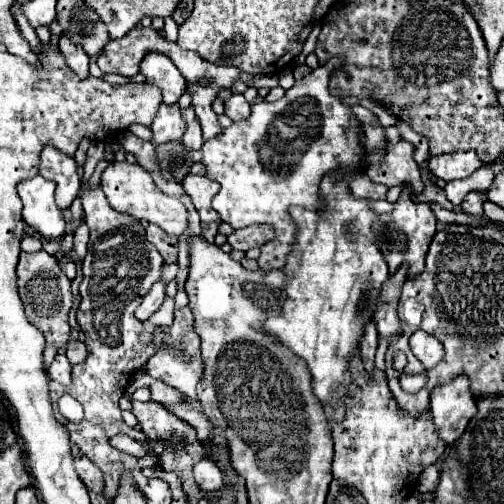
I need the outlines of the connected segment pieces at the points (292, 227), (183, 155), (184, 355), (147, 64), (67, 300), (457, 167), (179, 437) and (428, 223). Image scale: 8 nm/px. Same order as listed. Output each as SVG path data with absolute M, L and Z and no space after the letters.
M336 58L318 66L300 82L294 82L278 102L256 100L248 120L234 122L218 138L204 142L202 162L206 166L206 176L222 186L212 200L212 208L234 228L270 224L276 232L274 240L262 246L258 258L262 270L284 268L286 256L296 242L296 224L292 216L288 216L288 208L324 208L324 204L320 204L320 180L326 174L339 168L359 173L355 177L351 173L350 191L354 196L382 200L388 192L384 184L374 184L364 171L361 172L363 148L356 140L356 136L360 136L360 122L348 104L328 92L328 78L340 62L342 60Z
M172 140L168 144L156 146L156 160L160 170L166 172L164 178L174 182L182 182L190 174L190 168L194 164L192 150L184 148L180 140Z
M188 306L174 310L174 322L170 326L164 326L164 344L156 350L154 356L146 362L146 372L152 378L158 378L178 392L182 392L188 398L198 400L196 396L196 384L202 378L202 358L200 358L200 338L194 332L194 316Z
M160 52L148 54L140 64L140 72L146 76L148 84L154 84L162 90L166 104L176 104L186 88L184 76L178 72L172 60Z
M20 252L18 260L18 294L24 302L24 312L30 324L34 324L46 338L44 346L44 368L54 360L60 346L66 344L70 336L68 326L68 312L72 306L72 294L70 294L70 280L64 276L64 272L58 266L58 260L50 256L48 252Z
M452 152L452 154L440 154L440 156L432 156L428 162L430 172L444 180L460 180L460 178L468 178L472 172L476 172L482 166L480 158L476 156L476 152Z
M134 402L132 412L134 412L138 424L142 426L142 430L146 432L148 440L154 442L154 444L148 444L148 446L150 446L150 448L156 452L156 456L160 458L160 468L166 470L166 472L176 472L176 474L180 474L180 478L184 480L184 492L186 492L186 494L192 496L196 490L200 492L198 484L196 484L194 478L190 476L194 464L200 462L202 458L206 458L206 456L204 456L204 448L202 448L202 444L200 444L198 438L196 438L196 430L194 430L190 424L182 422L182 420L180 420L178 416L174 416L172 412L168 412L168 410L166 410L162 404L158 404L158 402Z
M408 188L402 190L402 194L400 194L400 198L396 200L394 210L392 210L390 216L392 216L394 228L406 238L406 242L404 242L404 240L402 240L402 242L400 242L400 240L396 240L396 242L392 242L392 240L380 242L380 252L382 252L382 256L384 256L386 264L388 264L388 270L390 270L390 274L394 274L396 268L398 268L402 262L408 262L408 264L410 264L410 276L418 276L418 274L424 270L424 258L426 258L428 246L430 246L430 242L432 242L432 236L436 234L436 216L434 216L434 212L430 210L428 204L424 204L424 202L414 202Z

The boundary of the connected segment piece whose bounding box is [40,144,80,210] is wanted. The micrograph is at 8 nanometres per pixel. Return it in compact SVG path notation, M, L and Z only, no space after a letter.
M44 146L40 160L40 174L52 182L56 182L56 204L64 210L70 208L72 200L80 192L80 178L76 172L74 158L62 154L54 146Z

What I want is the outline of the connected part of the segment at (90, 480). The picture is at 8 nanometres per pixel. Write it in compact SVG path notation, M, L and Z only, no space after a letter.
M82 452L76 454L76 458L74 458L74 468L76 468L80 480L84 482L84 486L86 486L90 492L96 492L96 494L102 492L102 488L104 488L102 472L100 472L100 468L94 466Z

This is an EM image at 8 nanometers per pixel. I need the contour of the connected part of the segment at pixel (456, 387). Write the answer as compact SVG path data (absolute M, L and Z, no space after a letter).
M460 374L452 382L436 386L430 394L430 410L440 438L446 444L454 444L478 412L468 376Z

